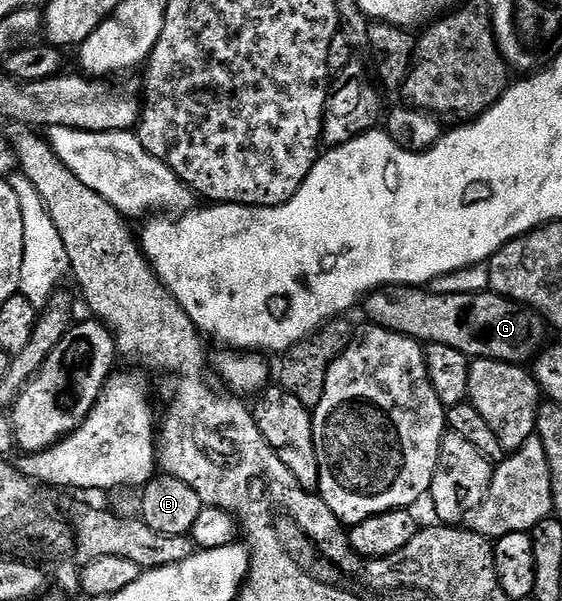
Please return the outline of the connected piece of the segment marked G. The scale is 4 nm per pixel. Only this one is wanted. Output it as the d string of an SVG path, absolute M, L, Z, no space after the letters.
M421 286L382 288L364 301L374 325L426 344L451 346L464 356L528 365L546 347L546 321L532 308L488 290L467 294L435 294Z

